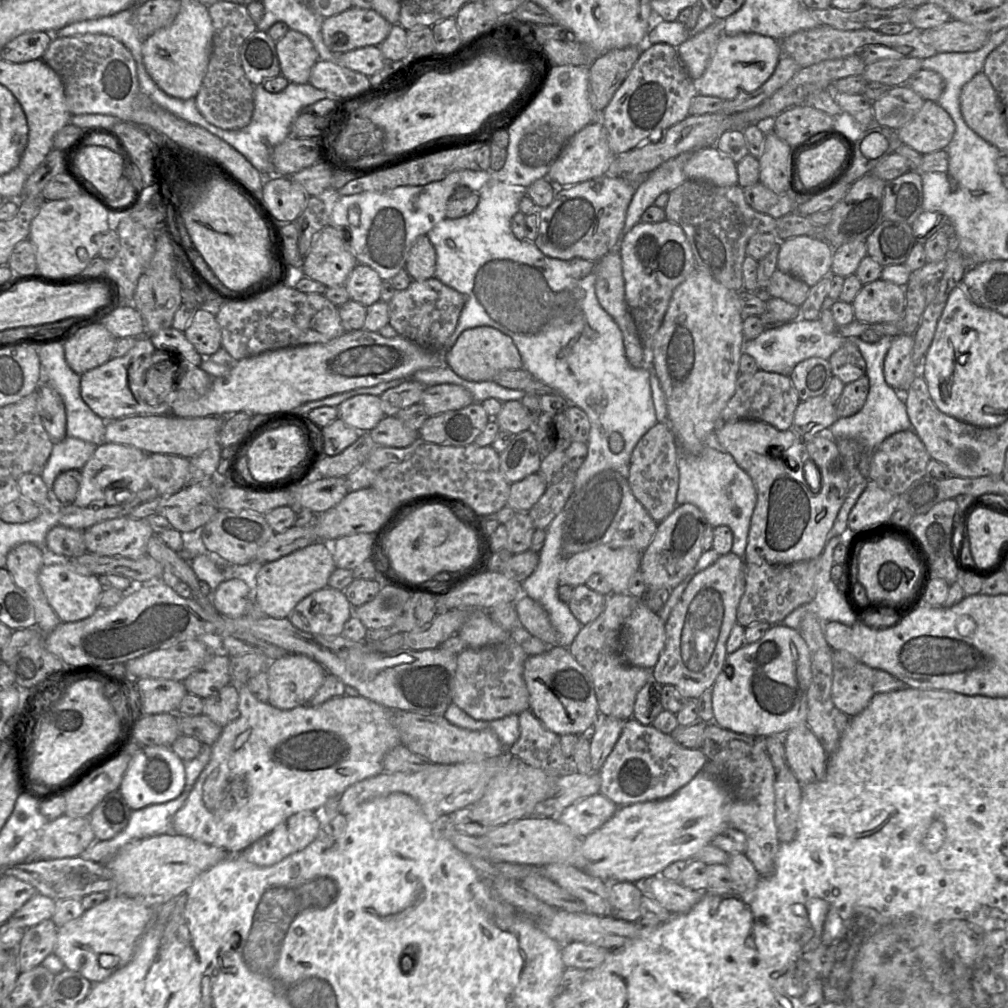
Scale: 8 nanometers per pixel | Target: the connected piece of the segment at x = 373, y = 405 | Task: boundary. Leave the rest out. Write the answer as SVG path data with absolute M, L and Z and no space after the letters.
M357 395L342 402L338 418L360 433L369 432L385 417L381 399L374 395Z

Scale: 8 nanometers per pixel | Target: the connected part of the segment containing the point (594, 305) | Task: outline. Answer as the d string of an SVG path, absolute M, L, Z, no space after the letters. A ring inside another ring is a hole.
M490 179L484 184L480 191L477 192L479 194L479 203L472 213L461 218L444 218L426 234L436 251L435 278L440 280L443 284L464 294L465 297L465 305L461 311L457 326L452 335L445 342L444 352L453 347L460 334L468 329L479 326L496 328L512 338L521 355L523 368L530 372L534 379L540 380L549 387L556 389L569 401L570 404L578 406L586 412L591 424L591 429L587 442L588 453L586 459L580 468L575 472L573 493L577 493L592 477L606 470L614 470L624 478L628 479L630 460L637 443L658 422L667 423L668 421L666 398L661 388L656 371L653 367L652 349L651 352L647 351L645 367L634 368L628 362L625 354L622 332L614 319L600 305L596 296L596 276L594 272L591 272L586 277L577 280L570 274L570 266L568 261L550 258L544 255L533 242L527 240L519 241L513 235L511 230L511 220L519 211L519 202L521 198L526 195L526 189L527 188L524 187L515 187L496 179ZM613 433L619 433L624 438L624 448L619 453L613 453L609 447L609 438Z

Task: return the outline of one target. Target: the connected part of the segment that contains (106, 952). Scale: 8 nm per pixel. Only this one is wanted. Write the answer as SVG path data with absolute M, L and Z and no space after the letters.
M111 895L99 905L85 910L83 914L57 929L57 941L53 954L64 963L66 969L77 971L93 984L101 982L124 967L132 959L137 943L153 917L153 907L139 899L128 896Z

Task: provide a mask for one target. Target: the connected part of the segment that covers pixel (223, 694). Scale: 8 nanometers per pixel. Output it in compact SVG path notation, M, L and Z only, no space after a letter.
M229 684L203 700L202 715L224 728L239 716L239 690Z

